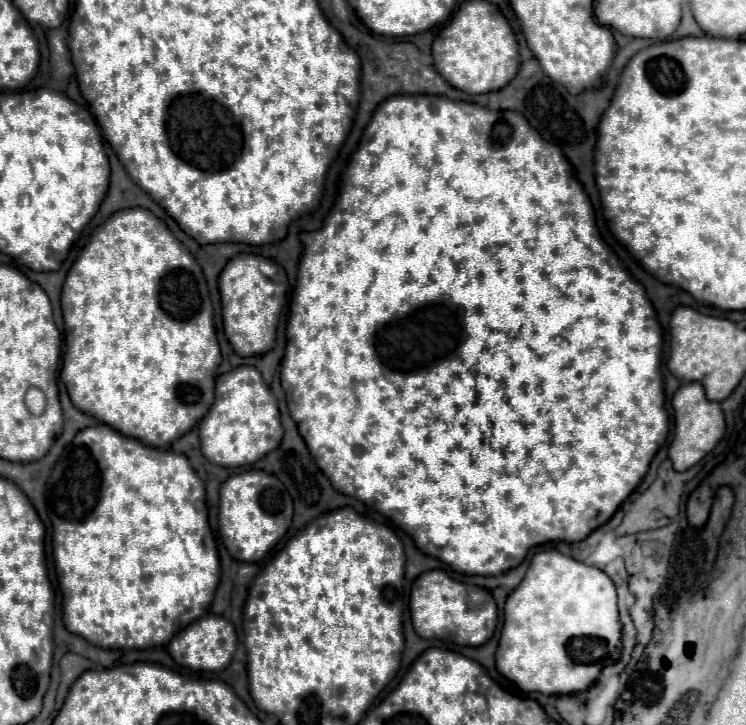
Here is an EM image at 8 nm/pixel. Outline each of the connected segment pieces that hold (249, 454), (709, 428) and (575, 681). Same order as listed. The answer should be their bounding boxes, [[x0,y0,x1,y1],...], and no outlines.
[[198,366,284,468],[668,382,726,472],[496,550,622,694]]

